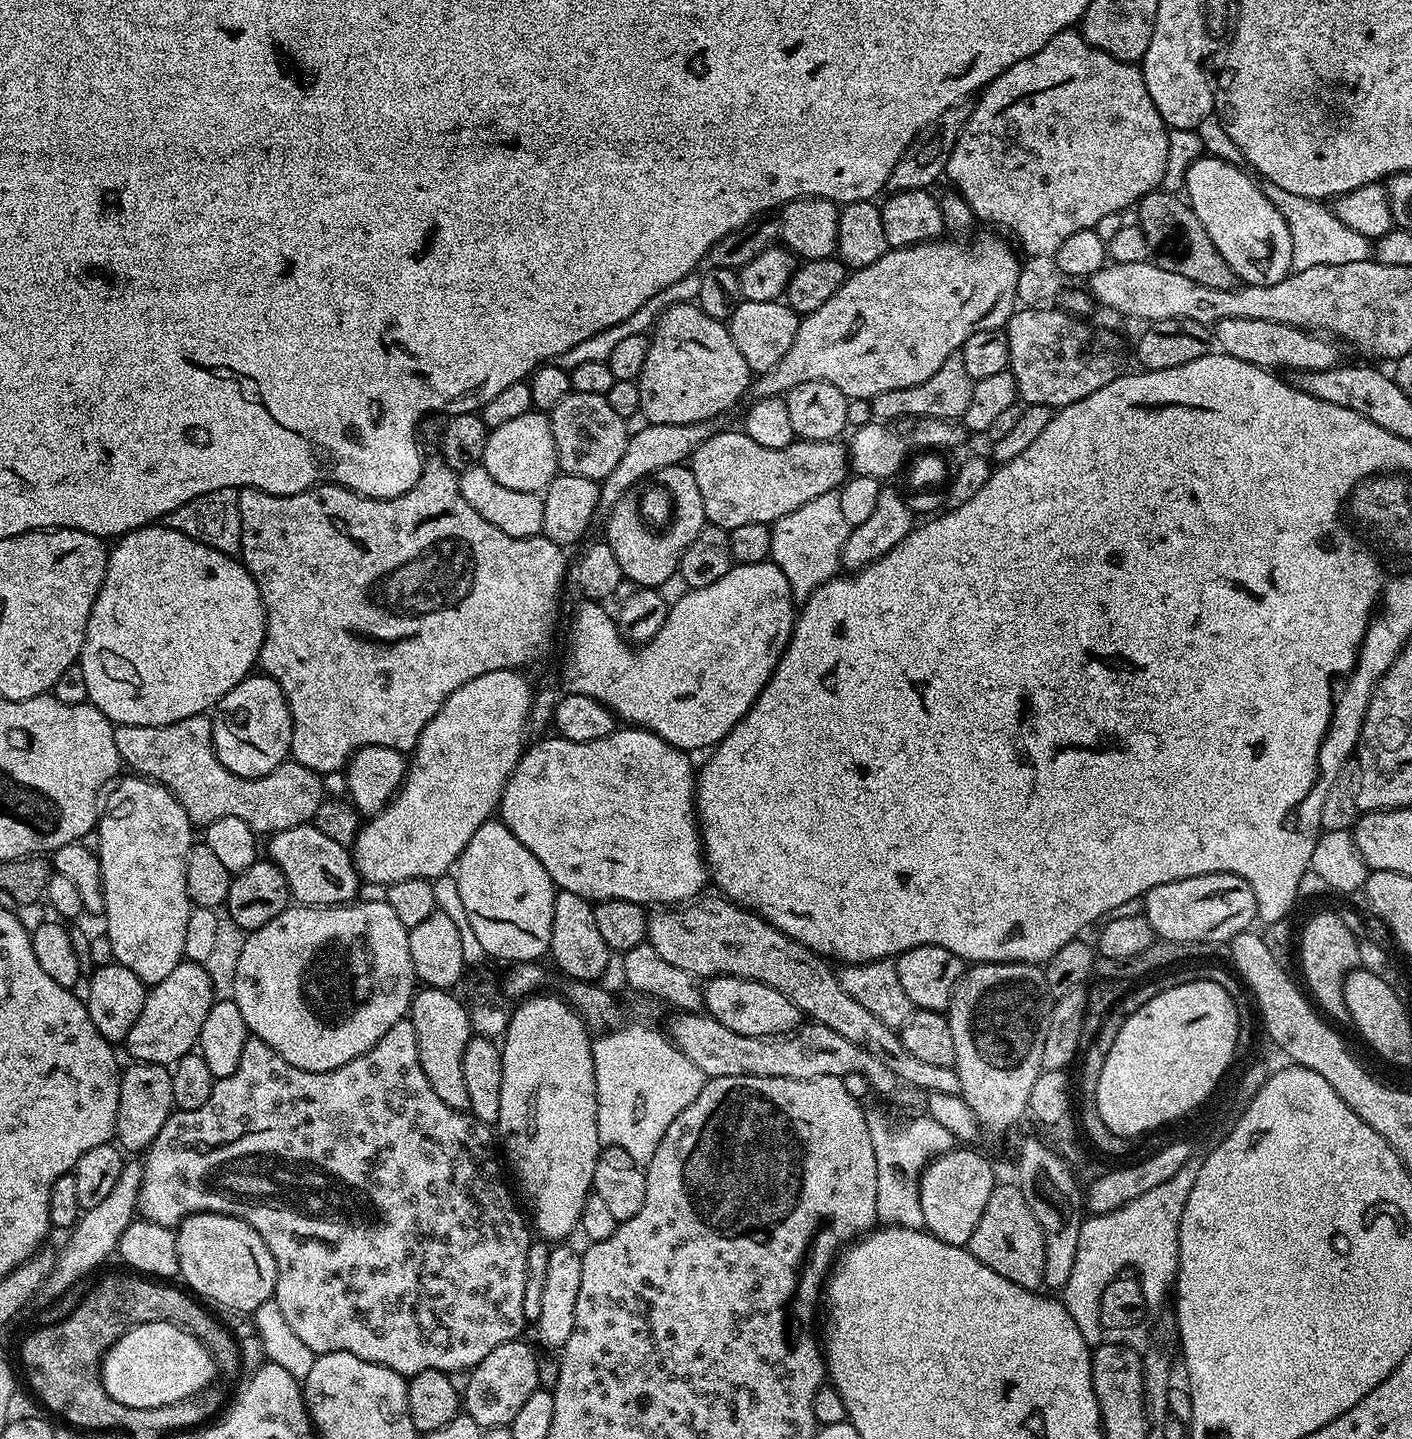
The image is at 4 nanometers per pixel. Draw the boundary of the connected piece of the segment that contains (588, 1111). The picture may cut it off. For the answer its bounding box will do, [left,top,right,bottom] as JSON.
[494,994,602,1242]

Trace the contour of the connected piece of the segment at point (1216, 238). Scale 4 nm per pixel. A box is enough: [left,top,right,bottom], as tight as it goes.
[1183,154,1294,286]

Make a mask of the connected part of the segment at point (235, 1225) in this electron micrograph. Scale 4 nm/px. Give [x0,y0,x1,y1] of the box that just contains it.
[175,1212,276,1314]

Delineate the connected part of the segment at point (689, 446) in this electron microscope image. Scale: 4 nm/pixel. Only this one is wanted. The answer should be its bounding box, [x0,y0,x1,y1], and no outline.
[599,420,714,510]

